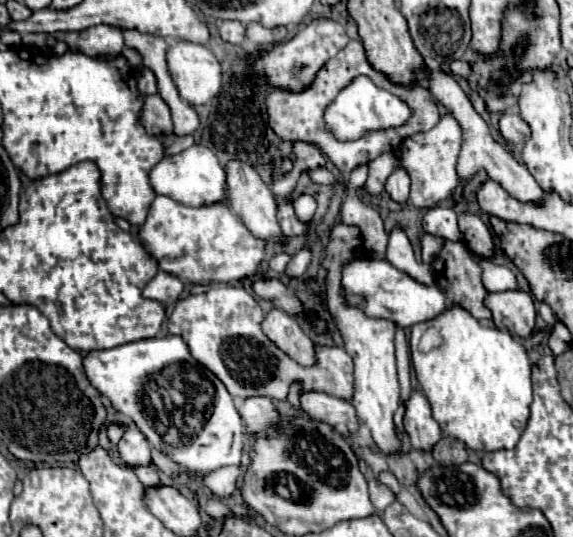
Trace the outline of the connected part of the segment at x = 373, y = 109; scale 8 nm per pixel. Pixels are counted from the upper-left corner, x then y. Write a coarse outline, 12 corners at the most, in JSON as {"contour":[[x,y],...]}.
{"contour":[[359,75],[327,105],[335,139],[401,127],[413,109]]}

